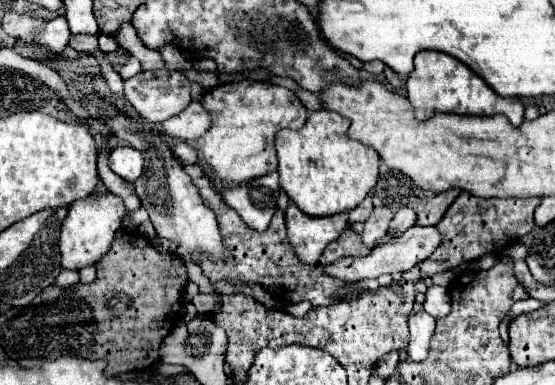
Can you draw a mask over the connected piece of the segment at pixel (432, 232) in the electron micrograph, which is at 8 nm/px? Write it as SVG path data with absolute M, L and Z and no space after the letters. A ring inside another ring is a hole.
M417 225L417 227L407 229L403 235L393 237L391 241L373 247L373 251L367 257L345 257L345 259L335 261L333 265L325 267L325 273L333 275L333 277L339 277L343 281L361 281L361 279L379 277L379 275L385 275L385 273L395 273L395 271L405 273L405 271L413 269L413 265L417 265L419 261L429 257L439 245L441 245L441 233L439 233L437 227Z

